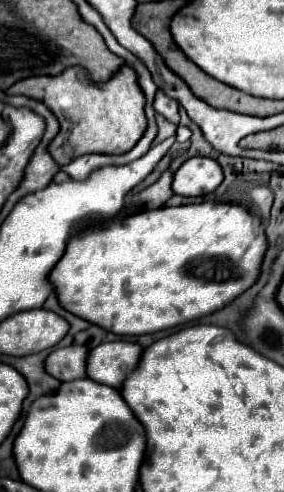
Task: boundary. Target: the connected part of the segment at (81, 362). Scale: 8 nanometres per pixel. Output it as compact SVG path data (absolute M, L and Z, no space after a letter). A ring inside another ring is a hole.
M70 345L64 349L56 349L46 359L46 371L60 381L84 379L88 377L86 375L88 351L90 349L84 345Z

